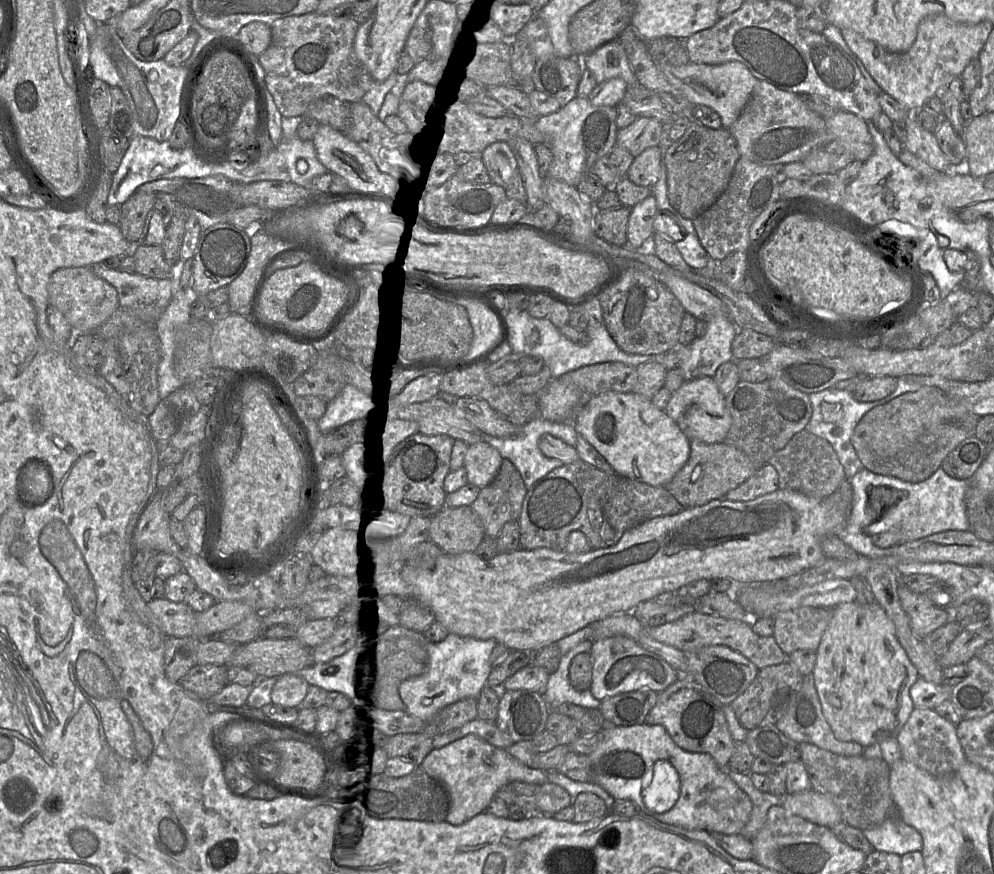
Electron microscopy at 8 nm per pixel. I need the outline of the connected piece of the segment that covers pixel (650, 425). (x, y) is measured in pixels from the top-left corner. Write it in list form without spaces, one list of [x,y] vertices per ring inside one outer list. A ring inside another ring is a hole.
[[[607,391],[590,396],[577,413],[574,426],[577,434],[583,436],[608,461],[616,474],[651,486],[665,487],[690,457],[690,440],[677,423],[665,411],[658,409],[652,400],[633,392]]]

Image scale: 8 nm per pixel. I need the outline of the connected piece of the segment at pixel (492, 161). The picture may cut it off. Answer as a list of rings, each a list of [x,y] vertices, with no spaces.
[[[507,141],[490,144],[483,150],[481,156],[492,183],[506,188],[519,172],[517,159]]]

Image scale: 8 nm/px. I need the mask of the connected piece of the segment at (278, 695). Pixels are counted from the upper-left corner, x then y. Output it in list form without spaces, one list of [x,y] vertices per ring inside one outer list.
[[[296,673],[282,674],[272,688],[271,701],[283,707],[297,707],[305,698],[309,685]]]

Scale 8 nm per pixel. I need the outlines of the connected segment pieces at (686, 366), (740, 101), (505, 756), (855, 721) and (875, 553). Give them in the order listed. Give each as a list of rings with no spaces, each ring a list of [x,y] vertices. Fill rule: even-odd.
[[[715,315],[707,322],[704,336],[685,345],[689,354],[679,365],[685,381],[714,377],[720,365],[733,360],[732,342],[737,332],[737,326],[728,315]]]
[[[656,61],[656,63],[668,82],[680,90],[690,102],[708,106],[716,111],[721,117],[724,128],[729,128],[738,119],[758,81],[748,68],[738,61],[719,65],[689,62],[682,66],[672,66],[665,61]]]
[[[466,735],[450,744],[433,749],[421,767],[430,777],[441,783],[450,798],[446,822],[462,825],[485,811],[496,792],[514,781],[536,785],[548,782],[547,772],[530,768],[502,748],[497,748],[476,735]]]
[[[855,601],[834,607],[833,618],[817,649],[811,677],[823,715],[840,741],[857,742],[864,748],[879,743],[888,736],[897,735],[915,708],[910,688],[919,678],[918,671],[898,641],[894,623],[877,602],[860,605]]]
[[[942,466],[931,477],[918,483],[911,483],[892,476],[876,474],[865,467],[847,480],[849,480],[853,488],[853,504],[847,523],[839,534],[839,538],[860,555],[871,559],[891,556],[894,546],[879,548],[873,543],[873,536],[883,532],[900,534],[902,535],[902,543],[906,543],[947,530],[970,530],[965,503],[965,493],[969,480],[956,479],[949,476]]]

